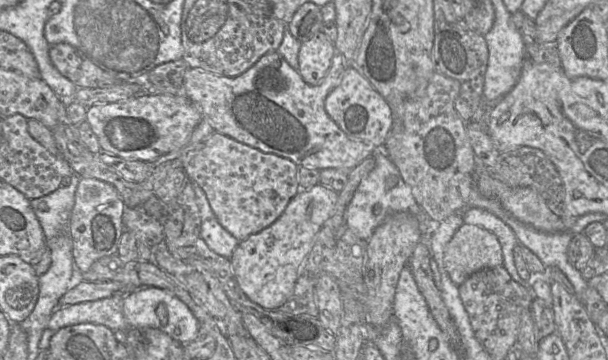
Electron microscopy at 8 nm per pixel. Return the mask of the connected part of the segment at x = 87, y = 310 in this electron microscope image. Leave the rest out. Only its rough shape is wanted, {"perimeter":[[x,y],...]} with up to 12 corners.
{"perimeter":[[116,296],[57,309],[47,329],[93,323],[127,332]]}

